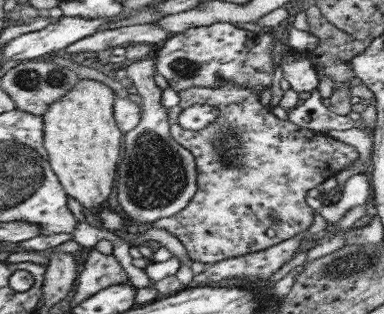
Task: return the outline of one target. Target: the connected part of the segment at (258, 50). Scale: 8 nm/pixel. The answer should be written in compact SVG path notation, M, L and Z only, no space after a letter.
M216 22L207 26L196 26L173 35L165 41L157 56L156 70L167 80L175 92L189 87L219 87L223 82L243 86L259 96L260 91L271 87L273 60L269 33L239 29L231 22Z

